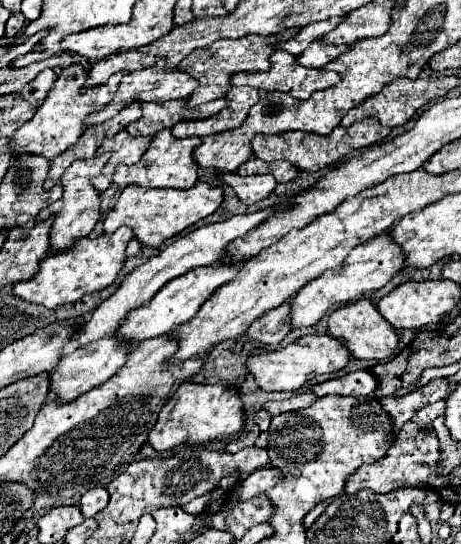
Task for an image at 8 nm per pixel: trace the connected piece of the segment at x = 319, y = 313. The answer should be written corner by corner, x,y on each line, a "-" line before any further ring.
390,231
366,241
366,245
354,247
348,259
344,261
344,265
338,265
338,269
330,269
322,273
322,277
316,277
296,293
296,297
292,299
292,313
290,313
292,325
312,327
326,315
330,307
346,305
366,291
382,289
404,267
404,263
406,257
402,257
402,249
398,249
394,241
390,241

